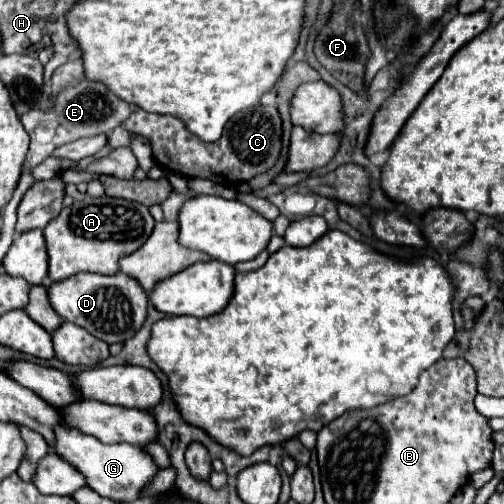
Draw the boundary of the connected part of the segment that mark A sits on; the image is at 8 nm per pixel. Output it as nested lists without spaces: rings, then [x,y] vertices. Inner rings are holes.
[[[101,196],[85,198],[69,208],[63,208],[57,218],[45,226],[45,240],[49,252],[49,278],[51,282],[61,282],[79,272],[115,274],[119,272],[119,258],[141,248],[151,236],[155,226],[153,216],[147,206]]]

